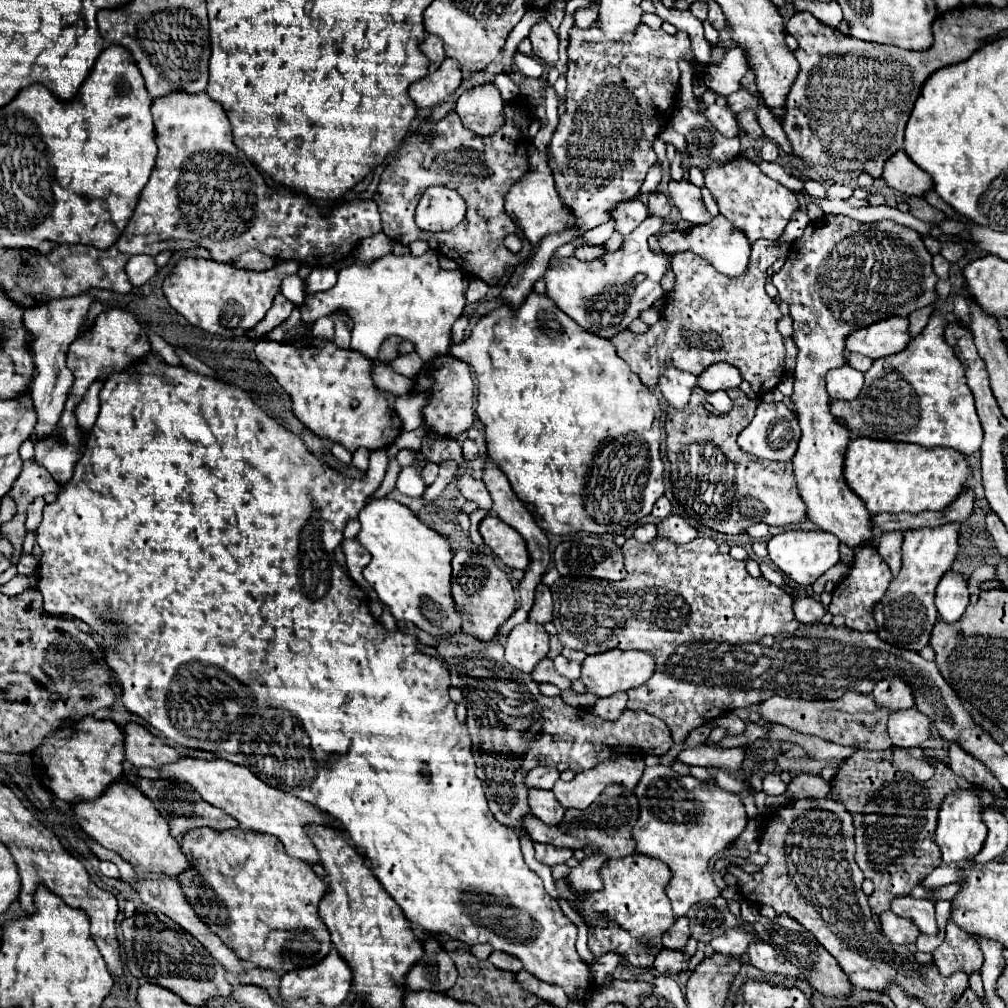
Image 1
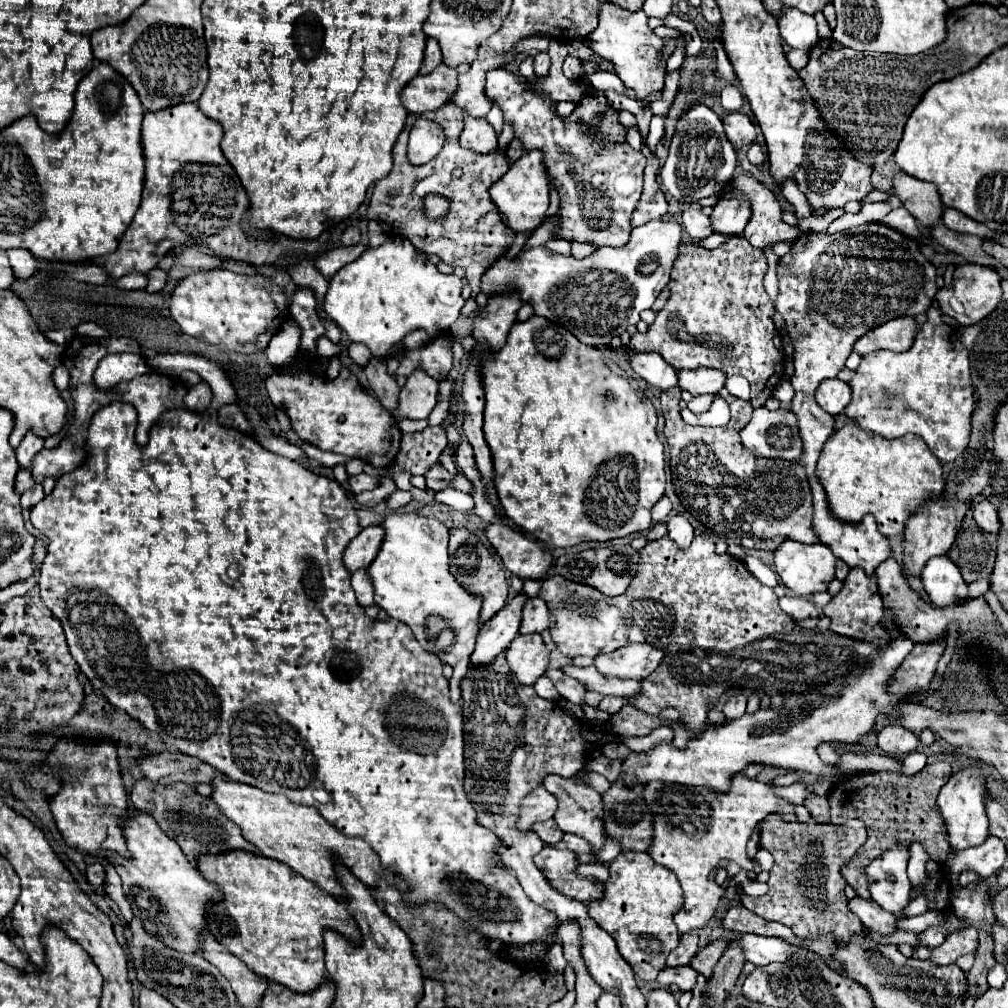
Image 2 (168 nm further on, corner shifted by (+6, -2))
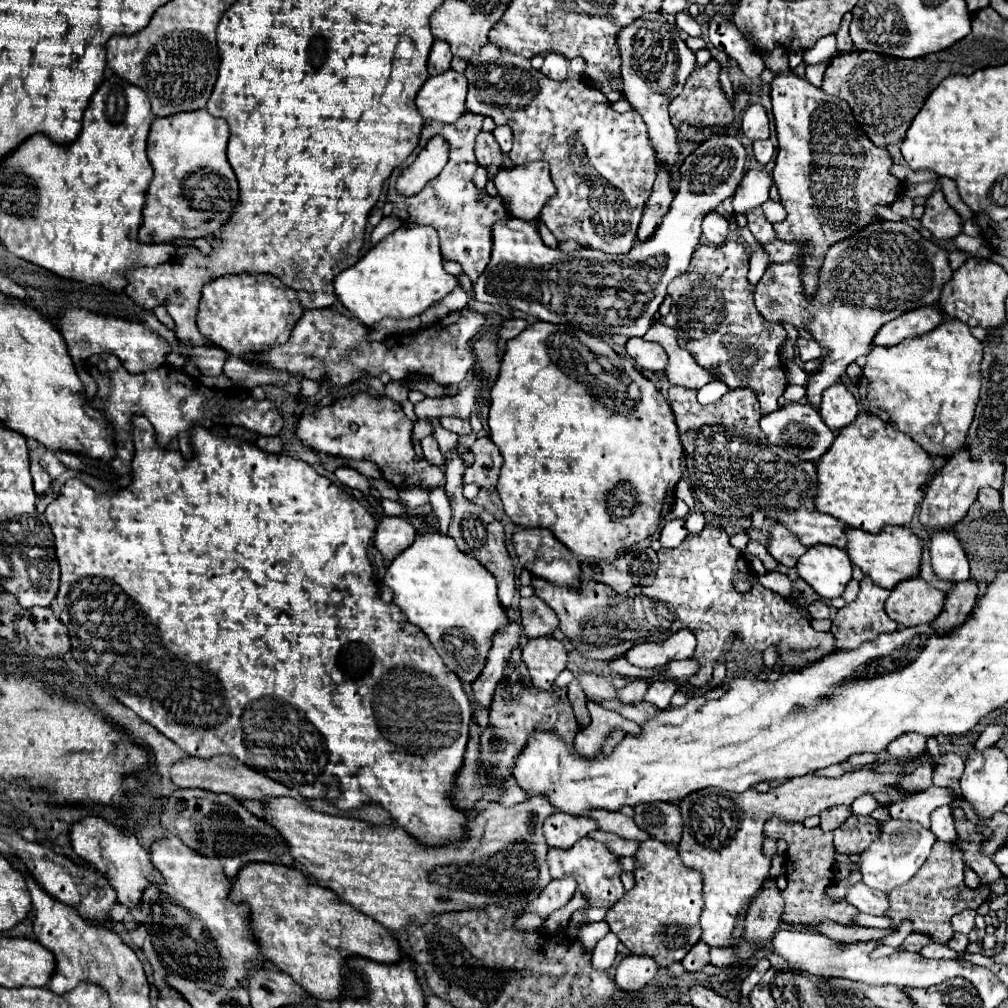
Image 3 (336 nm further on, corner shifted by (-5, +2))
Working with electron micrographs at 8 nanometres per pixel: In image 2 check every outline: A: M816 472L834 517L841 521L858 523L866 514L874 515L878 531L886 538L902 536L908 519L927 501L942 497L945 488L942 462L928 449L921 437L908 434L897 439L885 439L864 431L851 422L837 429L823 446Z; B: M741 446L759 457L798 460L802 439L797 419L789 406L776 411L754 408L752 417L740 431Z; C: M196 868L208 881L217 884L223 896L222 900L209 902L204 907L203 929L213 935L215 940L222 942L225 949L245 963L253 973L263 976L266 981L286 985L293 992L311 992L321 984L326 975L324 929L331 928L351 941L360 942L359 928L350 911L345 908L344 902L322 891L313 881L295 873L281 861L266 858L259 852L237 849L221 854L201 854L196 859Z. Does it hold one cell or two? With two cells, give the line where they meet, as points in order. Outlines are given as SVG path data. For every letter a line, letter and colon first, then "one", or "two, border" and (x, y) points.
A: one
B: one
C: one

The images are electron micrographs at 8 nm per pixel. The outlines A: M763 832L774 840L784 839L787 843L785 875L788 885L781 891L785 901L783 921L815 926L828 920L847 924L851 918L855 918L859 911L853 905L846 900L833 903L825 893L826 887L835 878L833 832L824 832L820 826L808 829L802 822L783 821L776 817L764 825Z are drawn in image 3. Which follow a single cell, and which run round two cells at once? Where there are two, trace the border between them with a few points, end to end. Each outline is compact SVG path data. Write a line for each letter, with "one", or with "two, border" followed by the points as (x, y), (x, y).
A: one

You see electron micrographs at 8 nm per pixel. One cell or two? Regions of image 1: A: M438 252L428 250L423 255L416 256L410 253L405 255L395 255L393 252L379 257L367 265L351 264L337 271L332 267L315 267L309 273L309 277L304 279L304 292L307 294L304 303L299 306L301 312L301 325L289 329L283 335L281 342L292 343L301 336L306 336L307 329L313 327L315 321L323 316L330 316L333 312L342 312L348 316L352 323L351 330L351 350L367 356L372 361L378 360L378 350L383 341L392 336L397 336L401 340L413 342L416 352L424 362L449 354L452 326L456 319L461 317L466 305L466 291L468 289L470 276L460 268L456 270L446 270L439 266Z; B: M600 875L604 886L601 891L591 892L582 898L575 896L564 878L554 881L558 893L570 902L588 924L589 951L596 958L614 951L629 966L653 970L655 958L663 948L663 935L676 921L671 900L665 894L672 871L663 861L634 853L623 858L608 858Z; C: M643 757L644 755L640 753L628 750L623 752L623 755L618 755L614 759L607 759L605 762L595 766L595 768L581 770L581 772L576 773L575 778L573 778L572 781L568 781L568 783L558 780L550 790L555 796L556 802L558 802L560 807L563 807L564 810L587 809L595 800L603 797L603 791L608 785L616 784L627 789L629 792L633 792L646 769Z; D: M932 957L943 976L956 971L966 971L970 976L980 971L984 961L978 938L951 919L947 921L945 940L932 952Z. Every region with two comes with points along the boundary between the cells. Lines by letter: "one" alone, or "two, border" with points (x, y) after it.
A: two, border (338, 271), (336, 282), (329, 289), (307, 295)
B: one
C: one
D: one

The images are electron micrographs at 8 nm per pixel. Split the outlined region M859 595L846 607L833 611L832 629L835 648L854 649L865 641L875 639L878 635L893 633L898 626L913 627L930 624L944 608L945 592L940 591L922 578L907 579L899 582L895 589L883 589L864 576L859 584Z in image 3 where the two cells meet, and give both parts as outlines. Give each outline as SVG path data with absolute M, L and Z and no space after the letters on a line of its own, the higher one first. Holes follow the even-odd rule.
M864 576L859 586L858 598L847 604L843 609L833 611L830 632L835 640L835 648L851 650L865 641L875 639L878 635L893 633L898 629L896 622L890 620L885 610L885 601L888 600L891 590L876 585L867 576Z
M922 578L907 579L891 589L885 610L898 626L930 624L944 608L945 592Z

